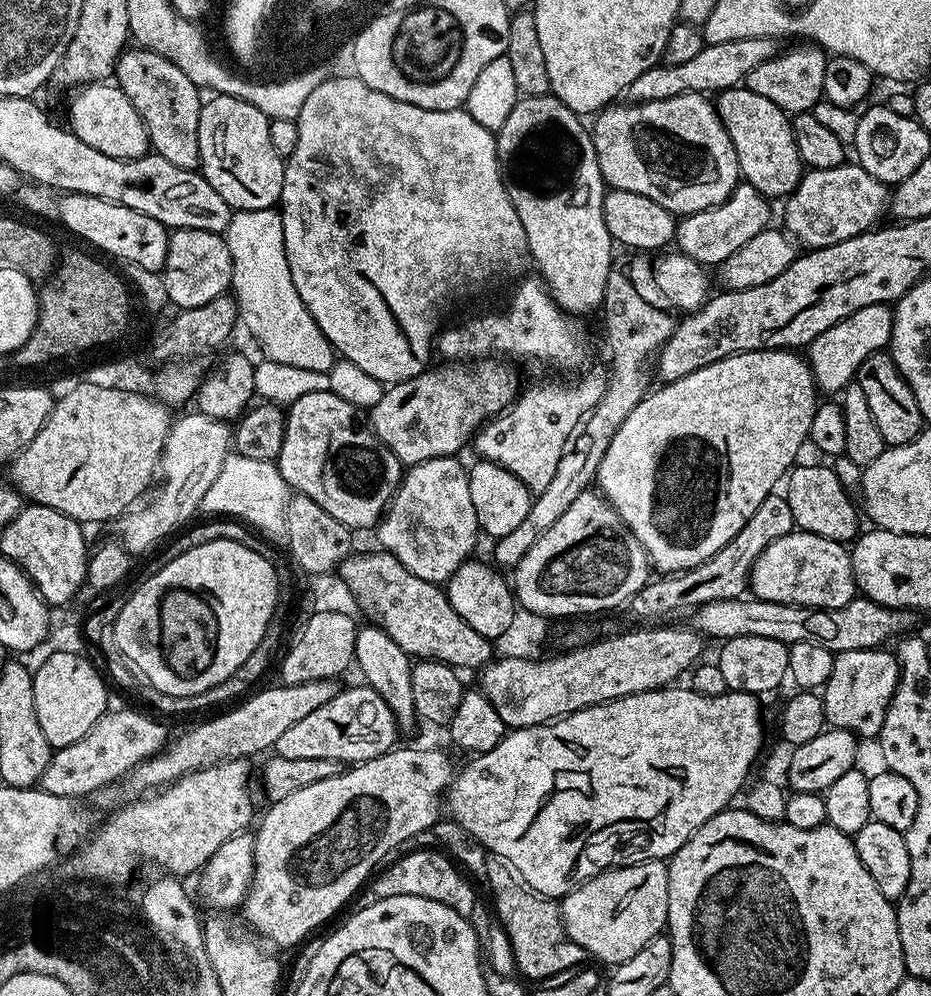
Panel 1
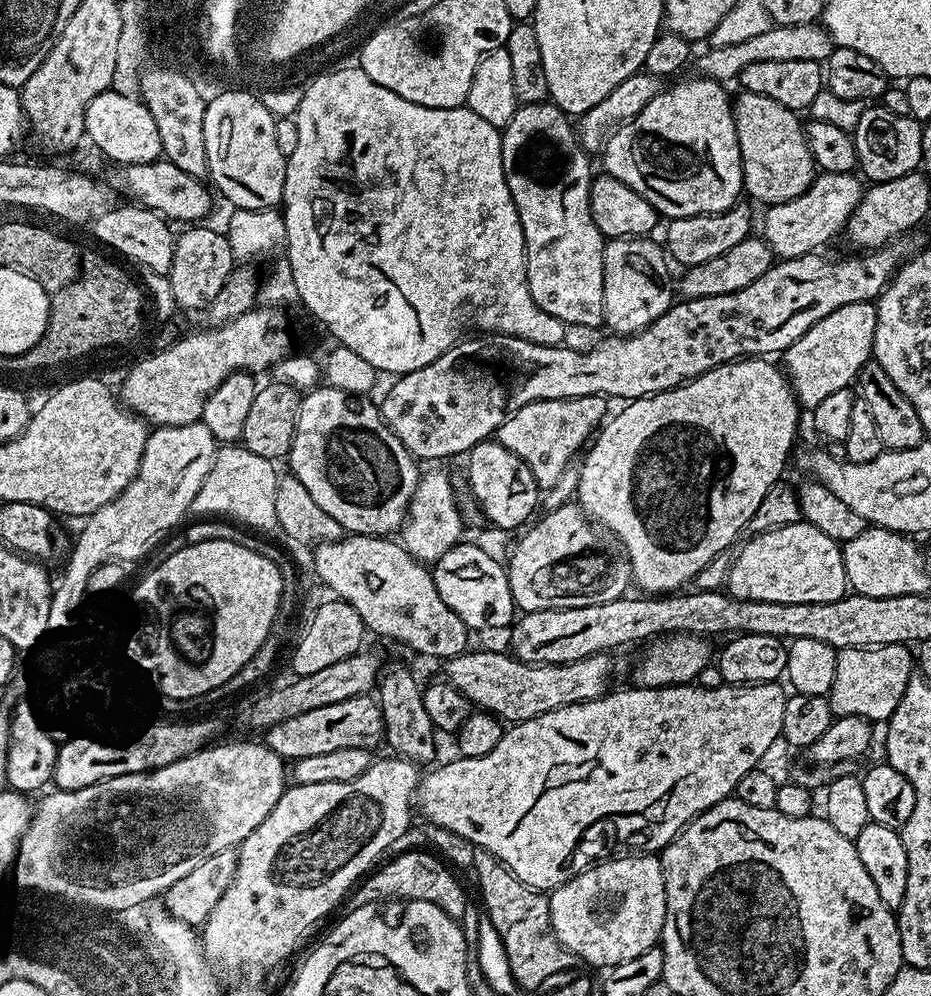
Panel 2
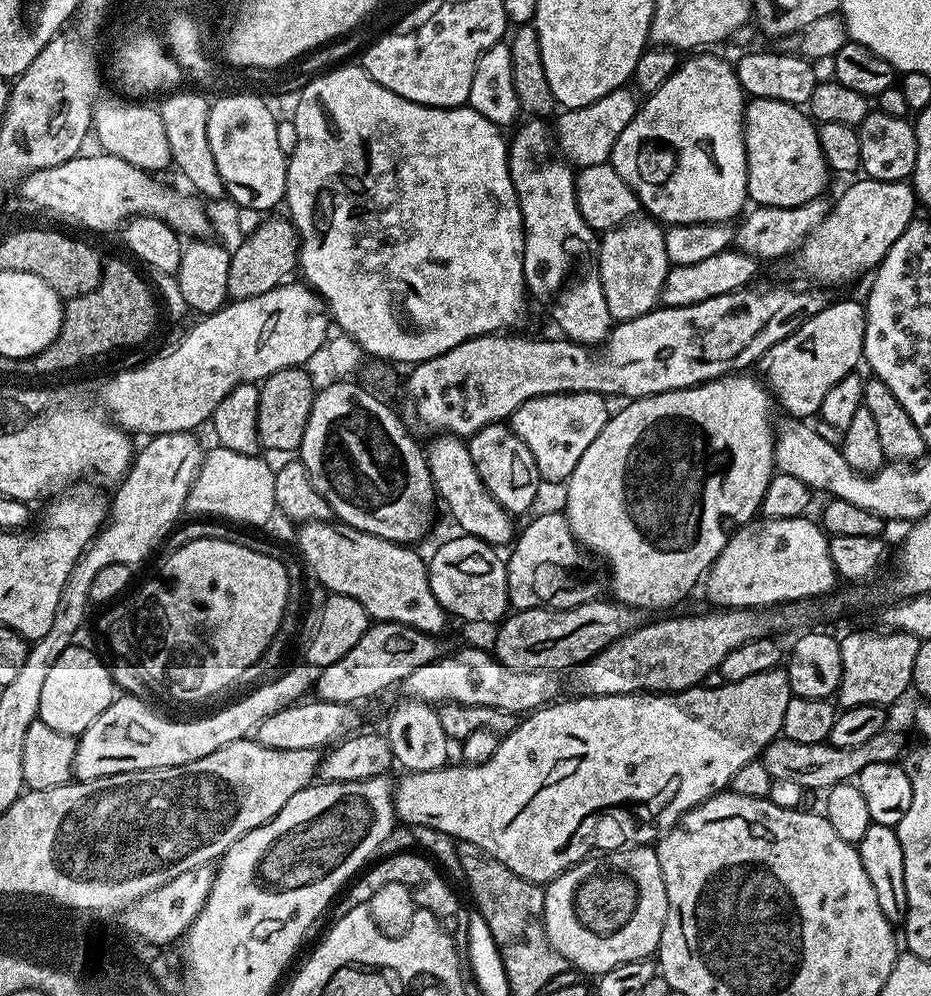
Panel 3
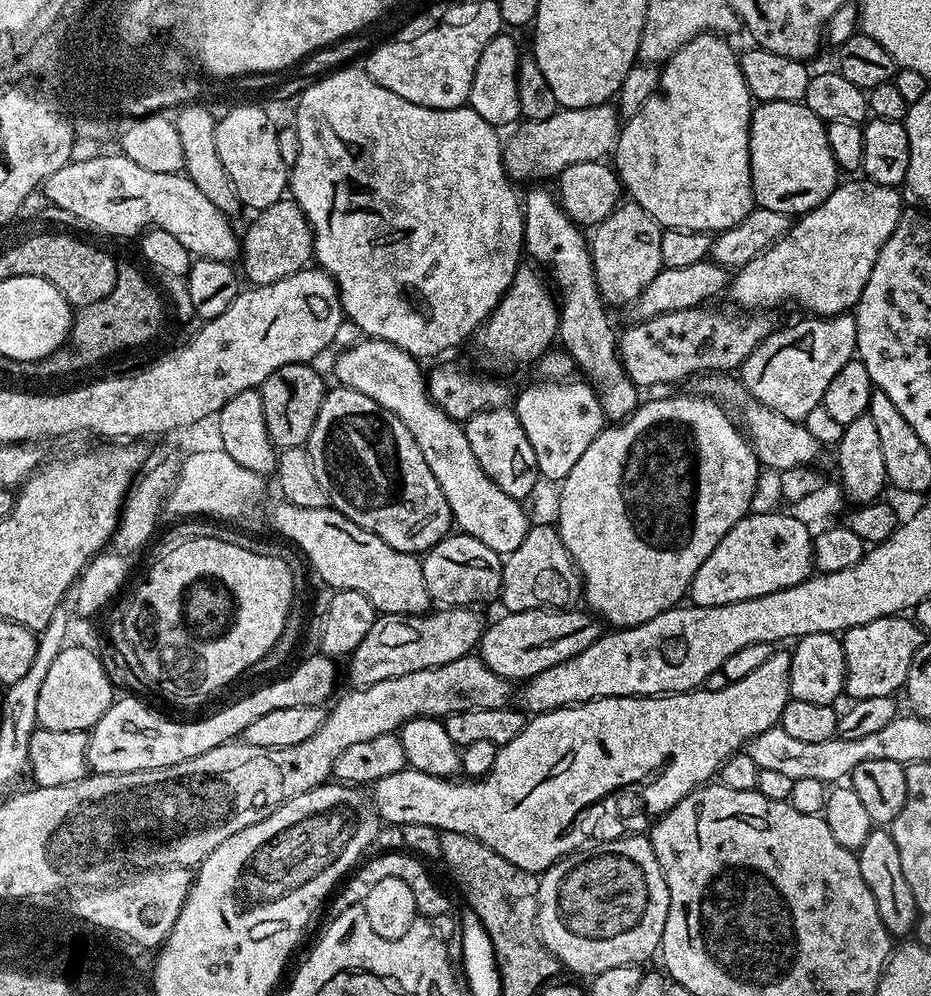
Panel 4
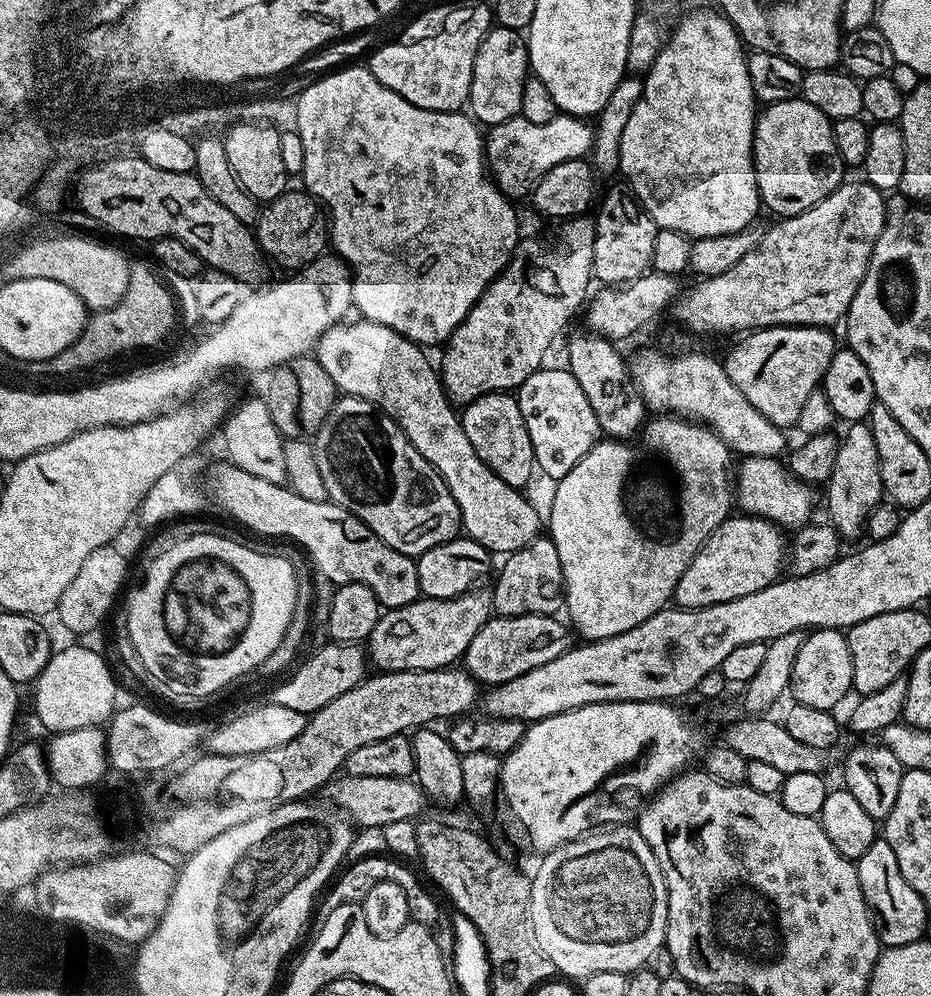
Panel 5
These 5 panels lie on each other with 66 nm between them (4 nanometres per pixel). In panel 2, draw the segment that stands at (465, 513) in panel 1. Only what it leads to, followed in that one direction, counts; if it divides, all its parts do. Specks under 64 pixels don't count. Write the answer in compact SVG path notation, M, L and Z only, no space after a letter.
M425 471L420 477L416 493L408 507L408 517L400 532L400 540L404 548L421 563L434 564L437 560L440 560L463 537L461 534L464 519L460 513L460 505L461 501L456 500L456 488L452 485L452 480L446 473Z

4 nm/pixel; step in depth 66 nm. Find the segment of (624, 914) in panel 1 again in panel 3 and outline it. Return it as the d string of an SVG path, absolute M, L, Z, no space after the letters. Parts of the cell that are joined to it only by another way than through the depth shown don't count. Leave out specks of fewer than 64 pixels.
M631 847L608 852L605 856L589 855L587 860L549 880L544 888L544 929L550 946L554 946L554 950L558 950L573 969L589 972L592 978L598 978L603 972L614 970L614 966L622 966L626 962L649 959L660 947L668 913L662 870L658 866L655 847Z

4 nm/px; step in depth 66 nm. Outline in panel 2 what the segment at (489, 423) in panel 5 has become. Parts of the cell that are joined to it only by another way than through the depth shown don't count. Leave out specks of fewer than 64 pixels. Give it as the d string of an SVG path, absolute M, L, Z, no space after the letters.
M489 438L478 442L478 446L470 449L466 454L467 460L468 484L472 487L470 494L476 501L485 521L490 520L502 530L512 530L522 525L526 520L531 521L533 519L532 511L535 510L536 504L538 508L541 503L542 489L536 484L534 474L530 474L530 466L526 466L526 462L522 462L522 458L518 458L518 454L506 450L506 446L502 446L499 439Z

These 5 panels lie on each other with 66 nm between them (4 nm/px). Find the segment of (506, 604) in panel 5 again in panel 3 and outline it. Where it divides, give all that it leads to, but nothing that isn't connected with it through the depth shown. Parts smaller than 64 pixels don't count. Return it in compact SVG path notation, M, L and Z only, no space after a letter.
M563 511L534 517L521 532L519 529L510 551L506 556L508 603L513 609L577 608L597 599L600 587L605 587L606 572L601 561L576 541Z

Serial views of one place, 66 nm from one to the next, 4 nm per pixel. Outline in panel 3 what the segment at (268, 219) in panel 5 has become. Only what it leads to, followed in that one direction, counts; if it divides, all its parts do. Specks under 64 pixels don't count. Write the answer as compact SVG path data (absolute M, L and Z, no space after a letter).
M273 215L273 220L265 219L260 227L254 232L249 232L243 237L237 248L232 252L232 261L230 262L230 278L228 279L228 295L233 301L249 300L258 294L266 294L266 290L274 290L279 284L285 283L289 279L288 276L293 271L297 271L300 262L300 235L296 232L296 226L291 219L285 218L283 215Z

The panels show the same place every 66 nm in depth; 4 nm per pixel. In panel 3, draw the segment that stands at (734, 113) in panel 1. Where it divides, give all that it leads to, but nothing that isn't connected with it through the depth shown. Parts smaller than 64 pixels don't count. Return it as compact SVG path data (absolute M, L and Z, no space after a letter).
M752 98L744 110L748 198L756 206L802 206L825 195L830 173L818 142L817 125L795 104Z

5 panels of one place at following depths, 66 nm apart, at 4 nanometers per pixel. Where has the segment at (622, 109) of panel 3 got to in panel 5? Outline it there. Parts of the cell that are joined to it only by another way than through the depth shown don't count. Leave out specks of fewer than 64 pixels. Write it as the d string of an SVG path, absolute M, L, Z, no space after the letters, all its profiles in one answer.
M557 114L550 122L530 122L522 115L487 129L484 159L487 171L509 198L527 197L546 170L554 170L558 162L583 160L592 151L596 133L587 119Z

